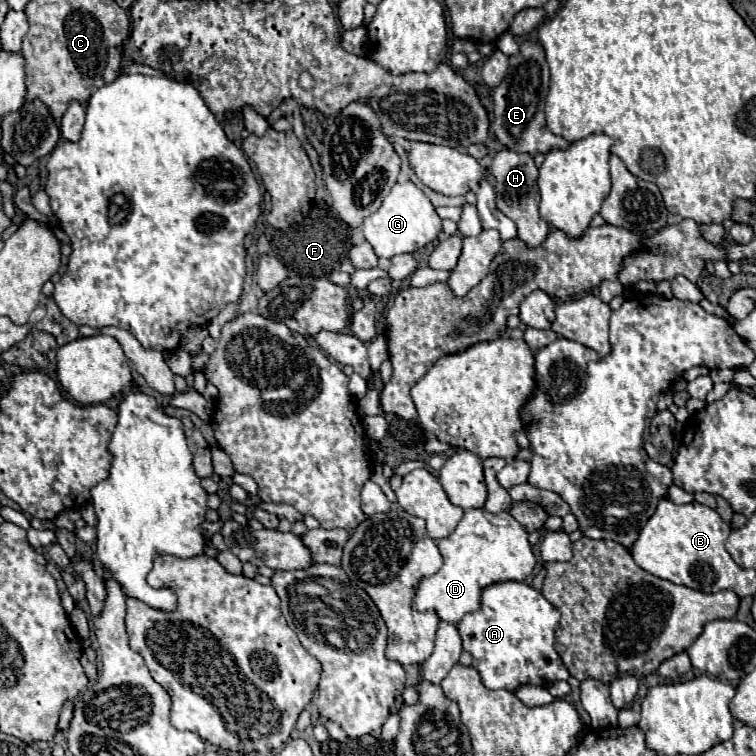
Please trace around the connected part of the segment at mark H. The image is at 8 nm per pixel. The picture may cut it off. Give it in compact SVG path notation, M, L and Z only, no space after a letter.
M498 151L496 157L492 159L492 165L488 167L488 173L494 177L494 189L496 189L496 203L504 215L508 215L516 227L518 227L518 239L522 239L528 247L538 247L546 235L548 235L548 225L538 213L538 187L536 187L536 175L538 167L534 165L532 155L528 153L518 153L518 151Z

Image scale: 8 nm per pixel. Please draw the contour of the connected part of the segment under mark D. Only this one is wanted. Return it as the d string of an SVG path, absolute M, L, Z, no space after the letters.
M466 509L454 533L440 539L438 547L444 565L432 577L420 581L414 607L418 611L436 609L438 617L450 623L458 623L466 613L480 607L484 587L498 581L524 581L536 565L528 531L508 511L488 513L486 509Z

